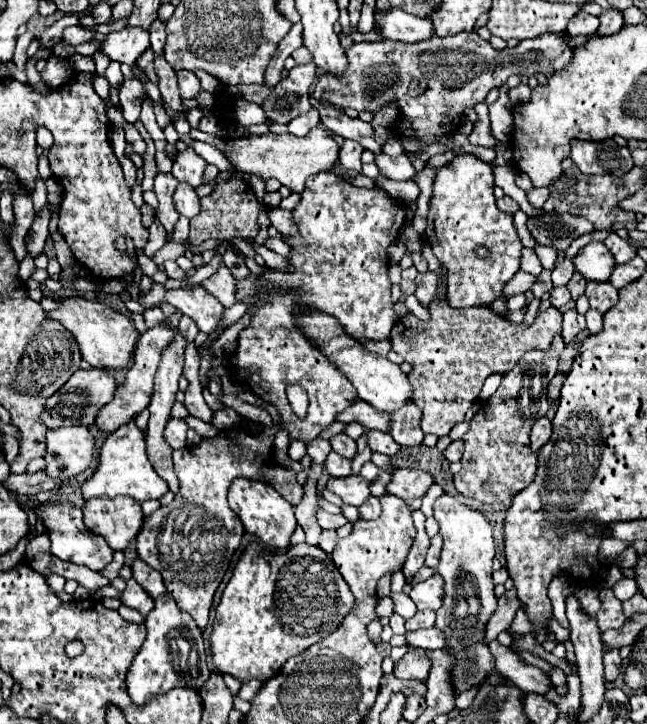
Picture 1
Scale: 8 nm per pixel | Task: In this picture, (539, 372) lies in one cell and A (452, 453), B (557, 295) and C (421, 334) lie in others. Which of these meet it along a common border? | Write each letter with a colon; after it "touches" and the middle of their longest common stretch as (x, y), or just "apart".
A: touches (463, 449)
B: apart
C: touches (531, 351)

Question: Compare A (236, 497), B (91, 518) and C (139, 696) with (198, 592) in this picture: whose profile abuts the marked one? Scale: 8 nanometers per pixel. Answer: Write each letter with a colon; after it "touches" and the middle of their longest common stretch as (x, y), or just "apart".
A: touches (254, 479)
B: touches (140, 530)
C: touches (184, 611)

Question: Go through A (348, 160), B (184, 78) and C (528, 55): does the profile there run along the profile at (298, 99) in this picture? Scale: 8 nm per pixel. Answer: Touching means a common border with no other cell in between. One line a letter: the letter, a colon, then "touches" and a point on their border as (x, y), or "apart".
A: apart
B: apart
C: touches (314, 82)

